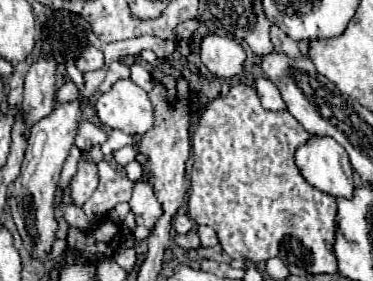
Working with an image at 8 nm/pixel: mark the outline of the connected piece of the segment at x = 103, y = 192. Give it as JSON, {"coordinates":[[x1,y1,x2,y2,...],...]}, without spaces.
{"coordinates":[[101,161,99,163,99,187,93,193,93,197,87,201,87,205,83,207,85,215,91,221,103,219,117,203,129,201,133,185,135,183,125,173,111,169,107,161]]}

